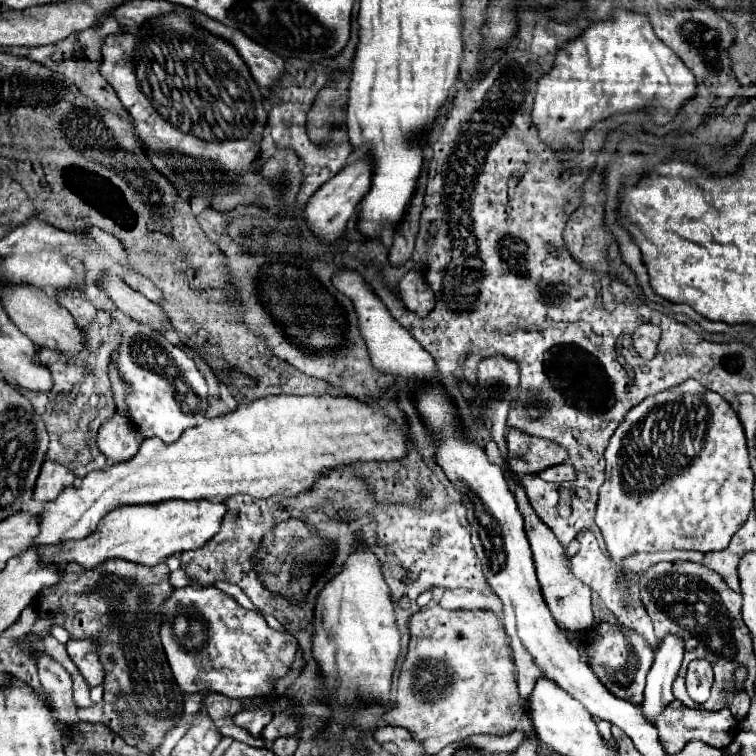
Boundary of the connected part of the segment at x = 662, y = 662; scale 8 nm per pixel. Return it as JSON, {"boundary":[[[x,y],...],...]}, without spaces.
{"boundary":[[[666,636],[664,642],[660,642],[654,664],[648,672],[644,700],[640,704],[642,714],[646,718],[654,720],[674,700],[672,682],[682,664],[682,652],[684,652],[684,644],[682,640],[678,640],[678,636]]]}

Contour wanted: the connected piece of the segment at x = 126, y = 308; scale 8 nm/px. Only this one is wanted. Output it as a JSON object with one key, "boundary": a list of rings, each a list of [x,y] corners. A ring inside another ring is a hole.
{"boundary":[[[104,276],[104,290],[112,298],[112,302],[132,320],[138,324],[150,326],[152,330],[158,330],[164,324],[170,324],[170,318],[162,310],[160,304],[150,302],[140,292],[132,290],[126,282],[122,282],[118,276]]]}

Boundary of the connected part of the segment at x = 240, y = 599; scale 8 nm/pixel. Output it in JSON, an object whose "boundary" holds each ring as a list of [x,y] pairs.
{"boundary":[[[222,581],[216,582],[213,585],[222,590],[224,593],[232,596],[238,604],[244,606],[244,608],[248,609],[248,607],[255,607],[251,600],[244,594],[244,592],[242,592],[240,587]]]}

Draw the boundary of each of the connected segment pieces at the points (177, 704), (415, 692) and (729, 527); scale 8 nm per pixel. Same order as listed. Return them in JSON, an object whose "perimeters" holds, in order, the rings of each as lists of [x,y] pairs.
{"perimeters":[[[[108,560],[100,564],[98,568],[86,570],[78,564],[66,564],[64,570],[60,570],[58,584],[44,588],[38,596],[36,612],[40,620],[34,624],[32,632],[48,630],[50,624],[64,626],[72,638],[94,638],[98,640],[100,648],[100,662],[104,666],[106,674],[106,690],[104,690],[104,724],[112,728],[116,734],[118,728],[128,726],[124,730],[124,738],[130,744],[136,744],[140,748],[156,750],[162,744],[164,734],[176,724],[176,720],[182,716],[182,690],[174,682],[170,664],[166,660],[164,646],[160,642],[160,616],[162,616],[162,604],[170,598],[174,588],[168,582],[168,566],[164,562],[156,566],[142,566],[134,562],[124,560]]],[[[434,604],[412,616],[410,648],[398,676],[396,706],[384,714],[384,724],[408,728],[426,746],[428,754],[438,754],[444,746],[460,742],[470,734],[508,734],[516,730],[522,720],[520,710],[516,666],[496,614],[484,610],[444,610]]],[[[686,380],[680,386],[674,386],[670,390],[664,390],[656,396],[650,396],[642,400],[638,406],[634,406],[616,432],[610,438],[610,444],[606,448],[606,482],[600,488],[600,500],[598,500],[598,510],[596,510],[596,526],[600,528],[606,550],[612,558],[614,564],[622,564],[628,556],[638,554],[638,552],[660,552],[660,550],[698,550],[698,552],[712,552],[712,550],[722,550],[726,544],[732,540],[732,534],[744,520],[748,518],[750,510],[754,508],[754,496],[752,496],[752,486],[754,486],[754,474],[748,462],[748,450],[746,450],[746,436],[744,428],[740,424],[738,414],[734,408],[716,392],[704,388],[696,380]]]]}

